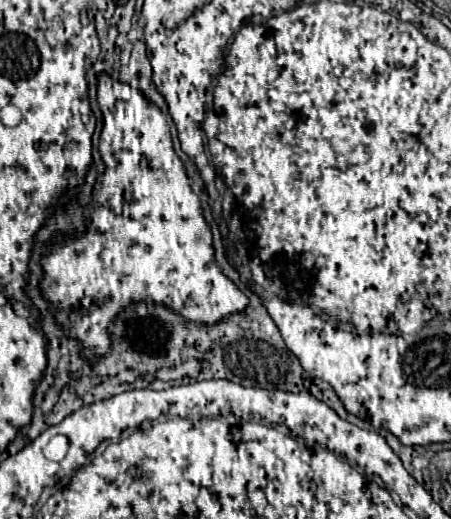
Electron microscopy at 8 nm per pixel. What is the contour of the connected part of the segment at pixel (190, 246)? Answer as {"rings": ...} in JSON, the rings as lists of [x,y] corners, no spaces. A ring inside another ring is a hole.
{"rings":[[[100,75],[98,77],[100,83],[98,83],[98,105],[102,109],[102,115],[104,115],[104,129],[102,129],[102,135],[100,135],[100,155],[102,155],[102,161],[106,165],[106,173],[102,175],[100,179],[100,185],[96,189],[96,203],[102,201],[102,207],[94,207],[92,209],[92,223],[86,231],[86,235],[82,239],[76,239],[76,241],[64,241],[64,239],[56,239],[54,241],[54,247],[52,247],[52,253],[48,257],[44,257],[44,271],[46,271],[46,277],[42,281],[42,289],[44,289],[44,295],[50,303],[56,305],[56,323],[64,327],[64,331],[82,341],[84,343],[84,355],[88,359],[96,357],[96,355],[106,355],[110,351],[110,339],[108,339],[108,323],[112,321],[112,317],[124,309],[130,301],[142,301],[142,299],[152,299],[152,301],[160,301],[168,307],[172,307],[176,313],[184,315],[186,319],[190,321],[200,321],[200,323],[216,323],[218,319],[222,319],[224,315],[228,313],[234,313],[234,311],[240,311],[240,309],[246,309],[248,305],[248,299],[244,293],[240,293],[240,289],[220,271],[220,267],[216,265],[216,259],[214,259],[214,249],[212,249],[212,237],[210,237],[210,227],[208,223],[204,221],[202,217],[202,209],[200,207],[194,207],[194,203],[200,203],[198,195],[192,193],[190,189],[190,181],[188,181],[188,175],[184,171],[184,165],[182,161],[176,157],[174,149],[172,149],[172,139],[170,139],[170,131],[168,131],[168,123],[164,119],[164,115],[160,113],[160,109],[156,105],[152,105],[140,91],[120,83],[120,81],[114,81],[112,77],[108,75]],[[162,203],[186,203],[186,207],[162,207]]]}

